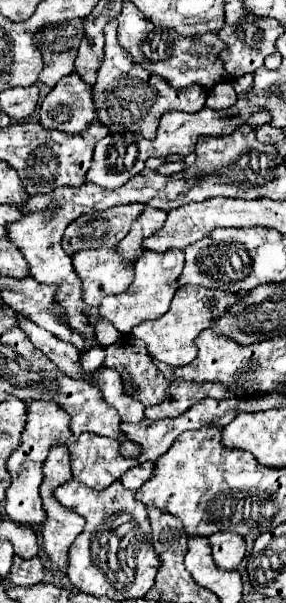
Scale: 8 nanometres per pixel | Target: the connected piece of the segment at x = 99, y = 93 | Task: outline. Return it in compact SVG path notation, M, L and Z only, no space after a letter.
M113 19L105 27L105 59L101 71L97 73L97 83L93 85L93 99L97 107L97 121L111 127L111 133L135 131L151 139L157 131L157 123L165 111L187 111L195 113L205 107L207 89L201 85L189 85L185 89L171 87L159 75L141 69L131 55L117 41L117 21Z

